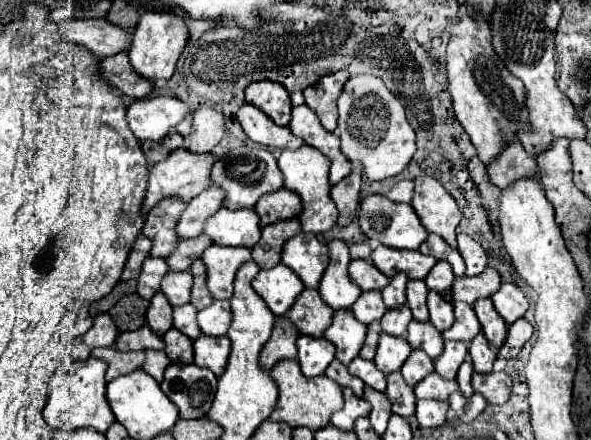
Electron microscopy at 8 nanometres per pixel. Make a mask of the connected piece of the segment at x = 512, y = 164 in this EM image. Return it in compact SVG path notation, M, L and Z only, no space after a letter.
M512 141L510 145L504 147L504 151L500 153L500 159L488 165L488 175L498 189L506 189L508 185L524 177L540 179L536 159L524 151L520 141Z

